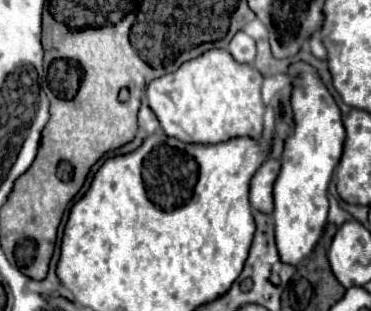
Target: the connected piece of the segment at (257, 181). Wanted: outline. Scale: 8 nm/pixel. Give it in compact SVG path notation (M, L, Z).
M267 159L251 179L249 201L253 209L265 211L265 215L273 211L273 183L275 183L277 173L279 173L279 161Z

